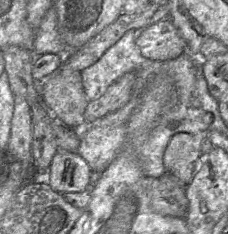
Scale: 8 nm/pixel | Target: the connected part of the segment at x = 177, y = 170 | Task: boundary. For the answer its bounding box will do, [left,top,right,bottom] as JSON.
[163,133,206,186]

